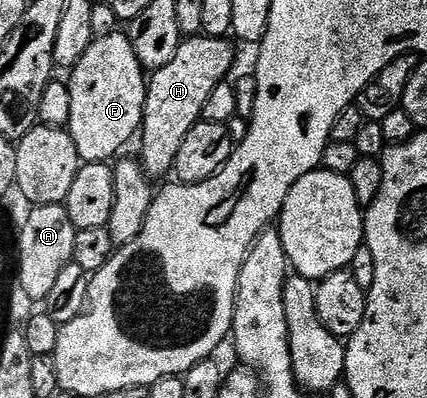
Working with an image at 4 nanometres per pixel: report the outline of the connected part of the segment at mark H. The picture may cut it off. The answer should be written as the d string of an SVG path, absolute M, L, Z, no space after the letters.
M205 34L184 38L173 61L150 76L141 128L143 144L137 152L148 176L172 174L177 149L181 149L185 133L202 120L209 93L228 78L227 74L235 63L235 51L227 42L226 38L214 39L212 35Z

